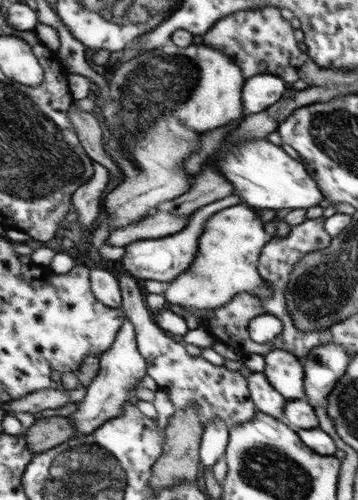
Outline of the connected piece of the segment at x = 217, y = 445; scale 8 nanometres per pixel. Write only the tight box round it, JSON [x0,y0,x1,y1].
[200,418,229,469]

